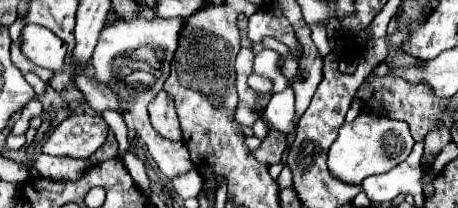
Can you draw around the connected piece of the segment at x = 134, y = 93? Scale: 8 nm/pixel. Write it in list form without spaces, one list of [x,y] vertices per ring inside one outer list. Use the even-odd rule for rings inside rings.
[[[153,17],[153,19],[137,19],[131,23],[119,21],[119,23],[107,25],[101,31],[95,55],[91,57],[97,69],[99,81],[113,81],[113,85],[117,85],[117,93],[125,93],[125,97],[133,97],[133,105],[129,105],[129,109],[121,113],[121,117],[127,123],[127,127],[133,129],[137,137],[147,145],[149,155],[159,165],[161,173],[165,173],[167,177],[177,177],[187,173],[189,169],[193,169],[193,163],[189,161],[189,153],[185,153],[185,145],[181,141],[165,139],[151,127],[147,105],[163,89],[163,83],[169,77],[169,65],[177,51],[179,33],[183,25],[185,25],[183,17],[173,17],[173,19]],[[139,69],[147,71],[147,75],[151,77],[143,77],[143,81],[137,77],[129,77]],[[167,149],[169,149],[169,155],[167,155]]]

